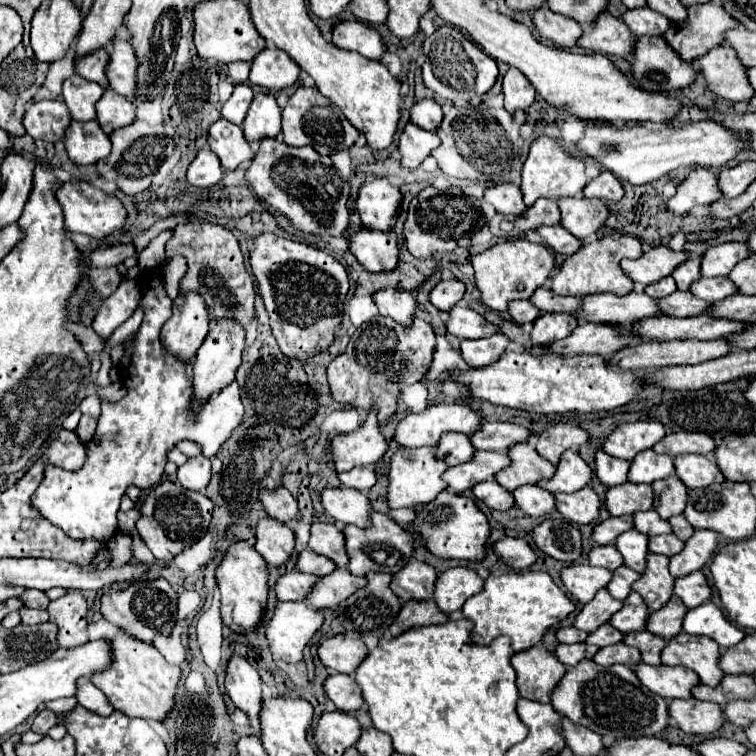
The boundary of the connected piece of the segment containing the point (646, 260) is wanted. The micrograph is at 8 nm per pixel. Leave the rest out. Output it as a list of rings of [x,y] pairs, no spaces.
[[[657,246],[645,252],[639,260],[621,262],[621,268],[633,282],[653,284],[665,276],[671,276],[673,270],[687,260],[689,260],[687,252],[675,252],[667,246]]]

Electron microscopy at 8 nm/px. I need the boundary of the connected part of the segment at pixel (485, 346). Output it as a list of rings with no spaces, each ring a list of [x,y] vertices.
[[[493,334],[491,338],[483,340],[461,340],[461,354],[471,368],[481,368],[489,366],[491,362],[497,362],[497,358],[505,354],[509,342],[511,340],[503,334]]]

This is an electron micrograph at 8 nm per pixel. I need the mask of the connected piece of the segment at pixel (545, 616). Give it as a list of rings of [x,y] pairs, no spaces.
[[[511,572],[503,576],[491,574],[485,580],[483,592],[471,596],[465,606],[463,614],[475,624],[473,642],[479,646],[487,646],[491,640],[499,636],[509,636],[511,646],[515,652],[523,652],[539,644],[545,632],[557,626],[575,610],[575,604],[567,598],[567,594],[553,582],[547,572]]]

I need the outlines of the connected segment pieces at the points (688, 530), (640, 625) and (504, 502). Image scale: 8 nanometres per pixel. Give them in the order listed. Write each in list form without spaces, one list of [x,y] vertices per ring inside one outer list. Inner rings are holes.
[[[681,514],[681,516],[673,516],[669,522],[673,524],[673,532],[675,532],[683,542],[687,542],[687,540],[691,538],[691,534],[695,532],[695,528],[689,526],[689,522],[685,520],[683,514]]]
[[[631,592],[629,598],[623,602],[623,608],[617,614],[613,614],[611,626],[615,626],[623,634],[641,632],[647,630],[647,618],[649,618],[649,610],[643,598],[637,592]]]
[[[485,480],[473,488],[473,494],[477,500],[485,502],[491,510],[511,510],[515,506],[513,494],[507,492],[503,486],[499,486],[495,480]]]

